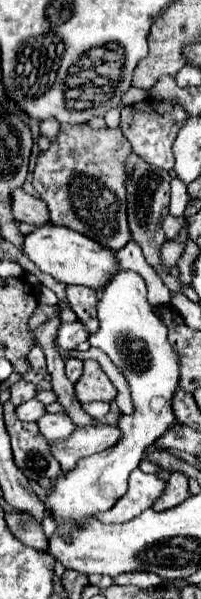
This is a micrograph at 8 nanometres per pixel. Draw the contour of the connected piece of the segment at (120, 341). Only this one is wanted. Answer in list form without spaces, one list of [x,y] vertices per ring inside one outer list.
[[[126,270],[110,280],[104,296],[98,300],[98,320],[100,328],[88,342],[106,352],[112,364],[124,374],[130,386],[134,412],[118,418],[118,428],[122,428],[122,442],[118,442],[118,446],[112,446],[102,454],[82,458],[74,470],[60,474],[48,492],[44,504],[56,522],[58,534],[66,542],[70,542],[70,534],[84,526],[88,518],[110,510],[126,494],[128,476],[138,468],[146,446],[152,446],[154,440],[160,438],[176,420],[172,398],[180,380],[178,354],[168,342],[166,326],[146,300],[146,284],[140,274]]]

